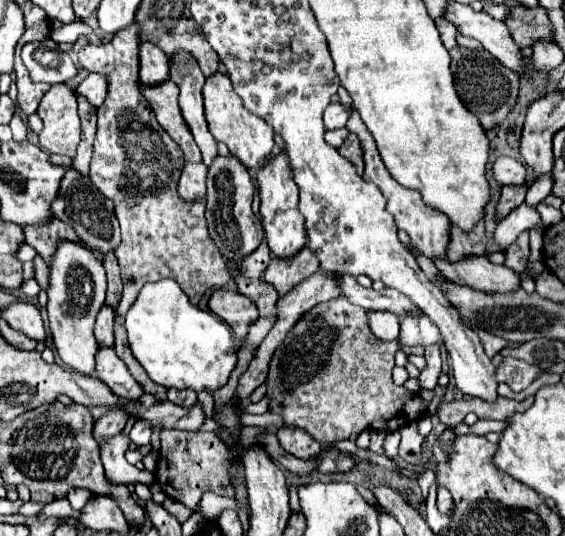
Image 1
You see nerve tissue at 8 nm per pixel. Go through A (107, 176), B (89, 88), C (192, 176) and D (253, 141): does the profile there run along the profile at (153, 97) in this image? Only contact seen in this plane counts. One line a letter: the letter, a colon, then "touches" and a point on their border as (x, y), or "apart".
A: touches (161, 125)
B: apart
C: touches (193, 162)
D: apart

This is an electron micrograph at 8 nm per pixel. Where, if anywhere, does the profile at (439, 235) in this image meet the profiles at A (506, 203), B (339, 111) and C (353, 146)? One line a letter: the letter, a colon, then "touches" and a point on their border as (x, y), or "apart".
A: apart
B: touches (349, 117)
C: touches (361, 149)

